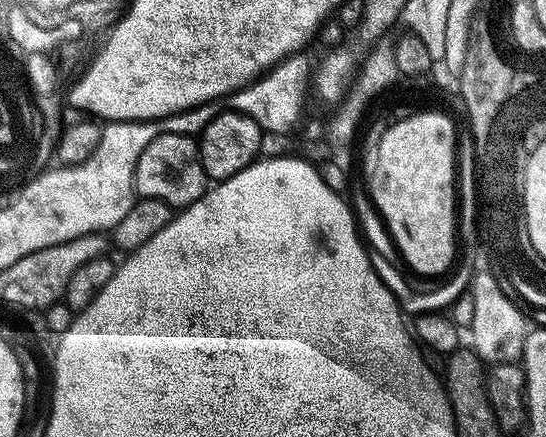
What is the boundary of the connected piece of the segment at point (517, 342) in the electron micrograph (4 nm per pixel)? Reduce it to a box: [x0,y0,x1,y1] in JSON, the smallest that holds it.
[470,269,530,365]

